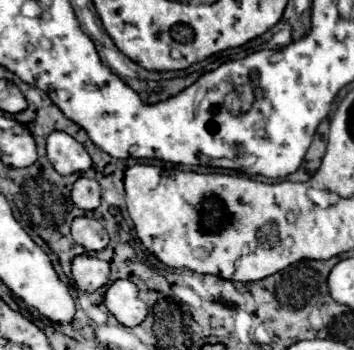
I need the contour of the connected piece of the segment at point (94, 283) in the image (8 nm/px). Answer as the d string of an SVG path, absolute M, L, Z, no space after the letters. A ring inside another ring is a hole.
M88 253L74 257L72 261L72 277L78 289L92 293L98 291L108 283L110 267L106 261L100 261L96 257L90 257Z

